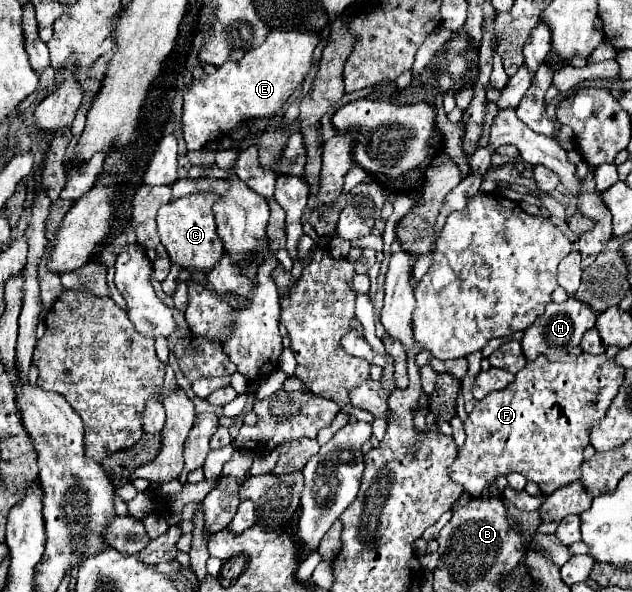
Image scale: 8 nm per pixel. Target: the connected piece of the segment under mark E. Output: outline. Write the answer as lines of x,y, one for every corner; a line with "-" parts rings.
272,31
268,33
266,41
248,51
240,61
226,61
222,67
218,67
212,75
204,79
194,79
186,93
184,93
184,107
182,107
182,135
186,141
188,151
202,149
208,141
222,139
228,135
228,131
236,125
242,125
248,119
254,117
270,117
280,111
280,107
288,101
288,97
304,83
312,69
312,53
318,45
318,35
314,33
300,33
300,31

